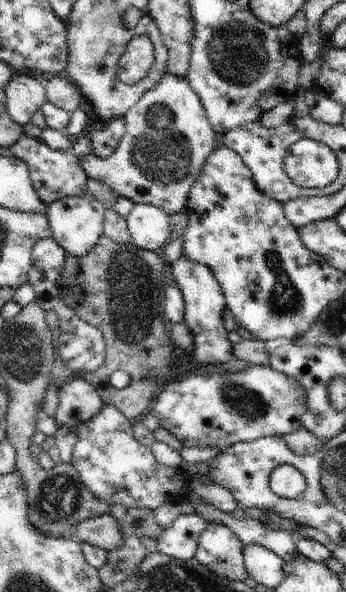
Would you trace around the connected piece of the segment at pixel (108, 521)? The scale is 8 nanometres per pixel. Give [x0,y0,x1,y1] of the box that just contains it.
[71,513,124,551]

